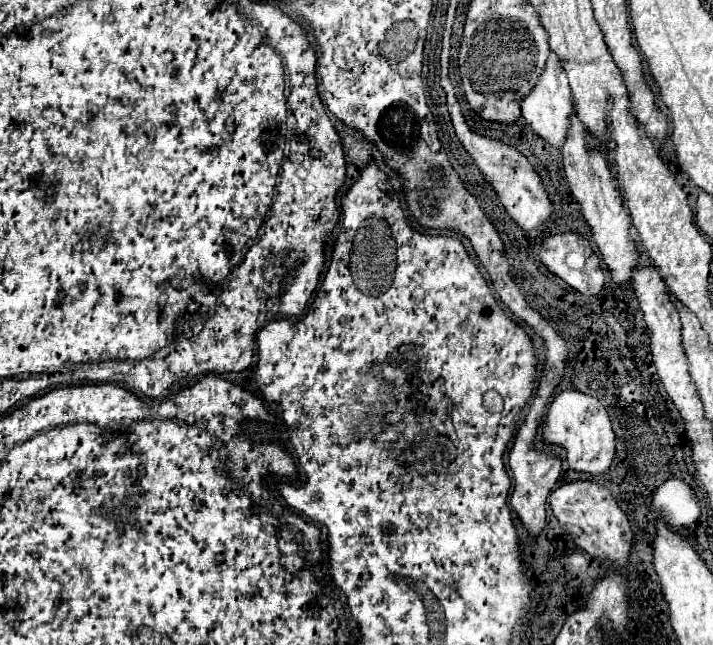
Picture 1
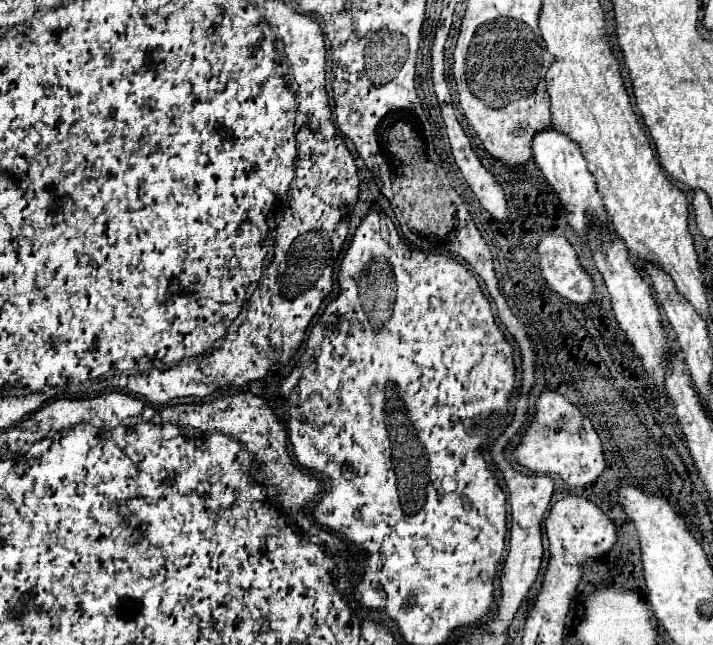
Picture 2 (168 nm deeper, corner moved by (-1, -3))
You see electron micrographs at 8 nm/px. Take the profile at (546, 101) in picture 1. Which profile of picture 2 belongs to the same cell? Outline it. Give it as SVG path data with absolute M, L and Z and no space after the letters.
M557 128L539 130L533 138L533 156L535 156L535 162L543 170L543 176L547 178L547 182L557 192L557 196L559 196L565 212L567 212L569 226L579 236L587 236L587 232L589 232L591 220L587 218L587 214L591 214L591 218L597 218L599 224L605 224L605 226L609 226L609 230L613 230L611 220L603 208L601 194L595 188L595 178L587 170L587 162L581 154L581 148L577 148L577 144L573 140L569 140L567 134L561 134L561 130L557 130Z

